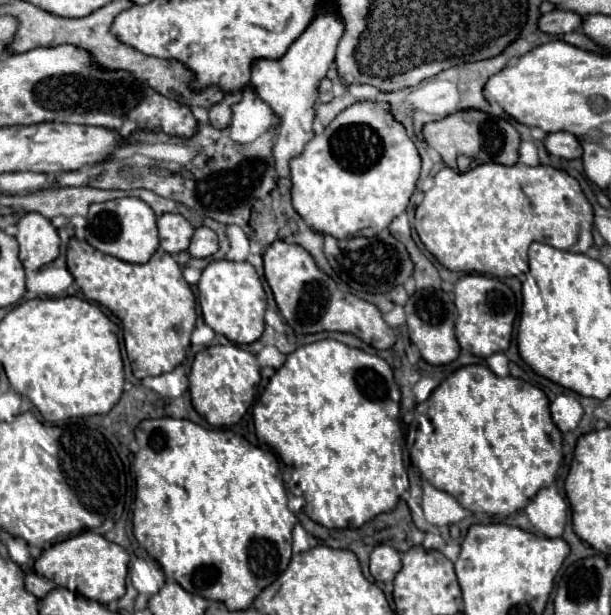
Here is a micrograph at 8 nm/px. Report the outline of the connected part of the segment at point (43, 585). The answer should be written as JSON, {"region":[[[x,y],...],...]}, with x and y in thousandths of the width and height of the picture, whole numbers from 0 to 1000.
{"region":[[[47,928],[41,935],[41,958],[47,964],[54,964],[61,974],[70,974],[70,967],[77,967],[77,961],[83,961],[90,954],[90,948],[83,948],[77,938],[61,935],[57,928]]]}

